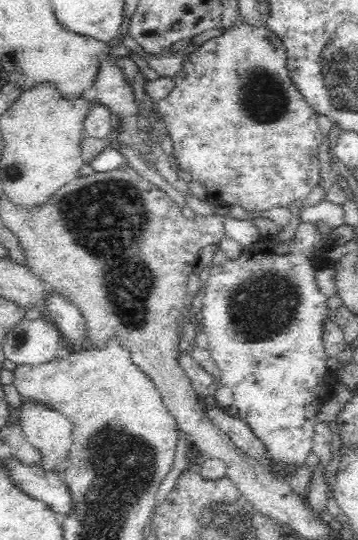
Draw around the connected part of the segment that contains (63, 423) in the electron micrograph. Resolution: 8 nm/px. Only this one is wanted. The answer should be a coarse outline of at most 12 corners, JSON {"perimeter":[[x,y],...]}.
{"perimeter":[[22,399],[24,438],[45,472],[68,468],[72,425],[39,399]]}

